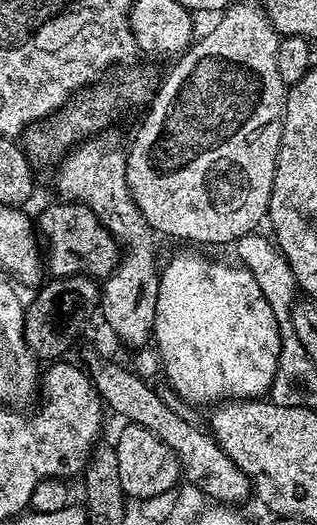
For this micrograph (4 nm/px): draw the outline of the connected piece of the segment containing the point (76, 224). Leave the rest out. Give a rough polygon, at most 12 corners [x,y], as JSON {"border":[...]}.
{"border":[[58,200],[36,229],[55,278],[105,280],[119,239],[88,207]]}

